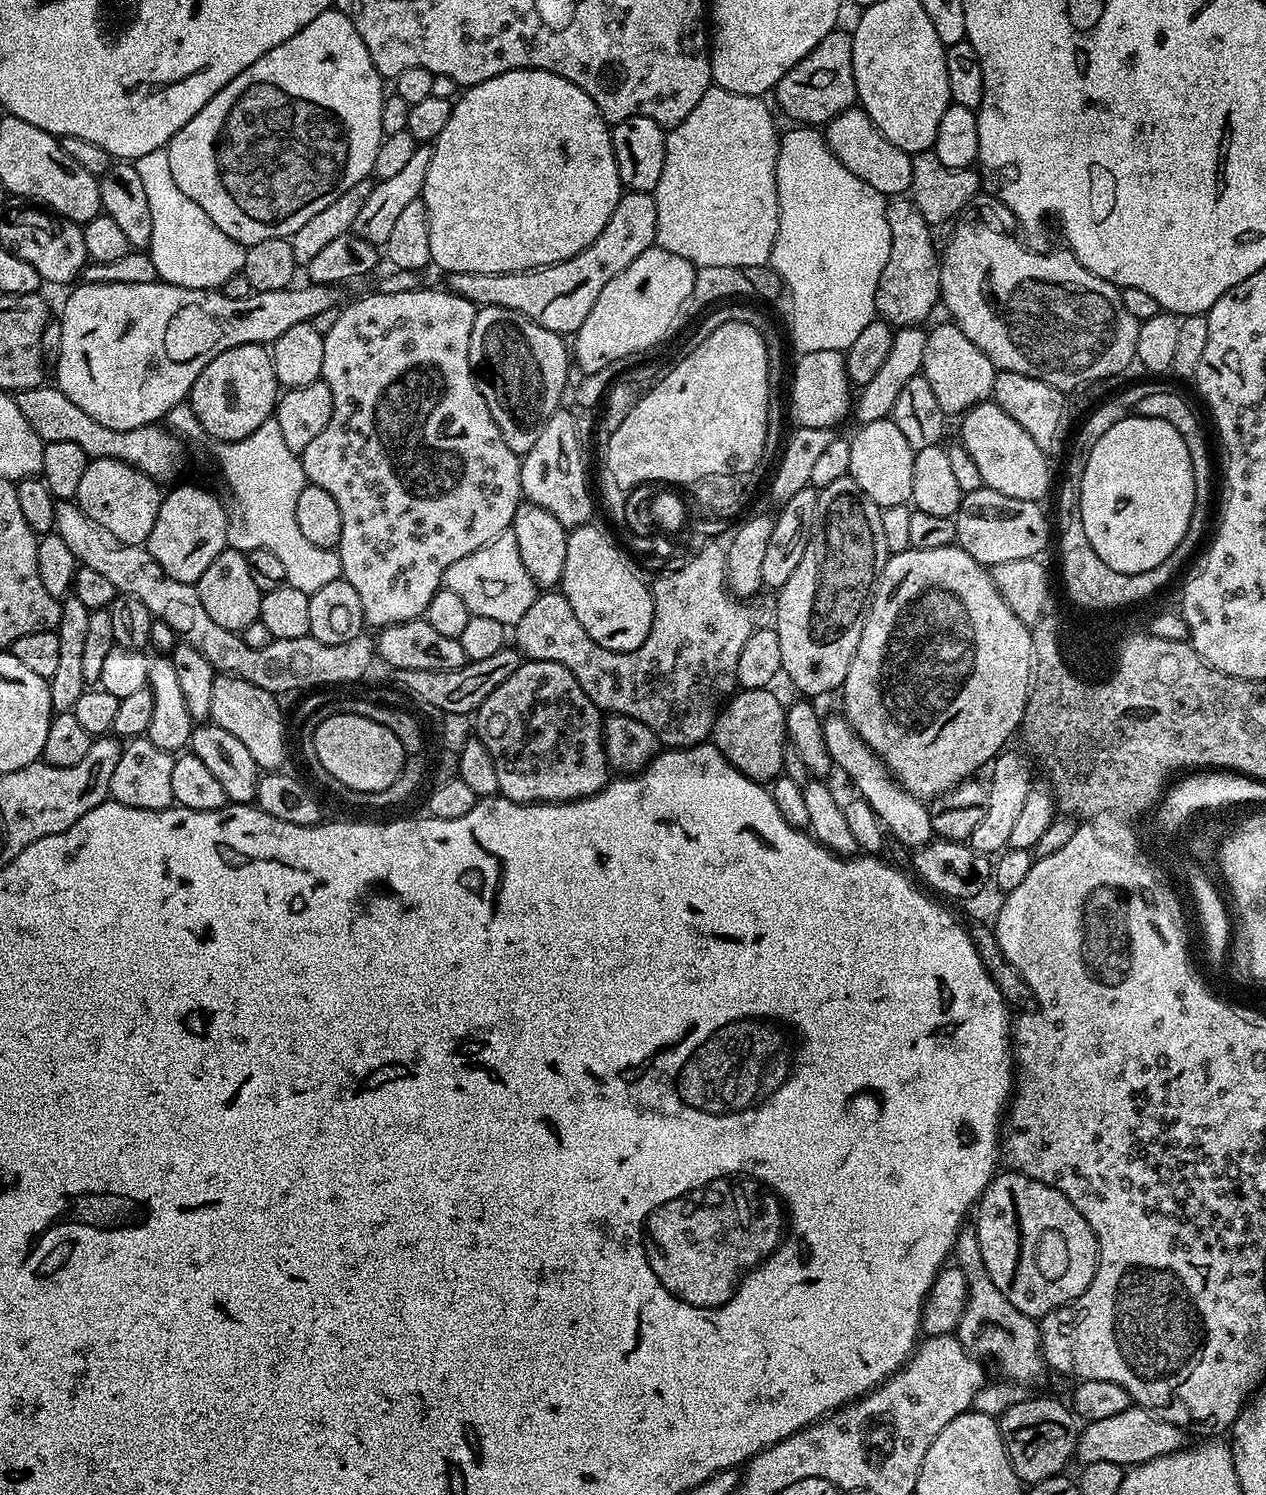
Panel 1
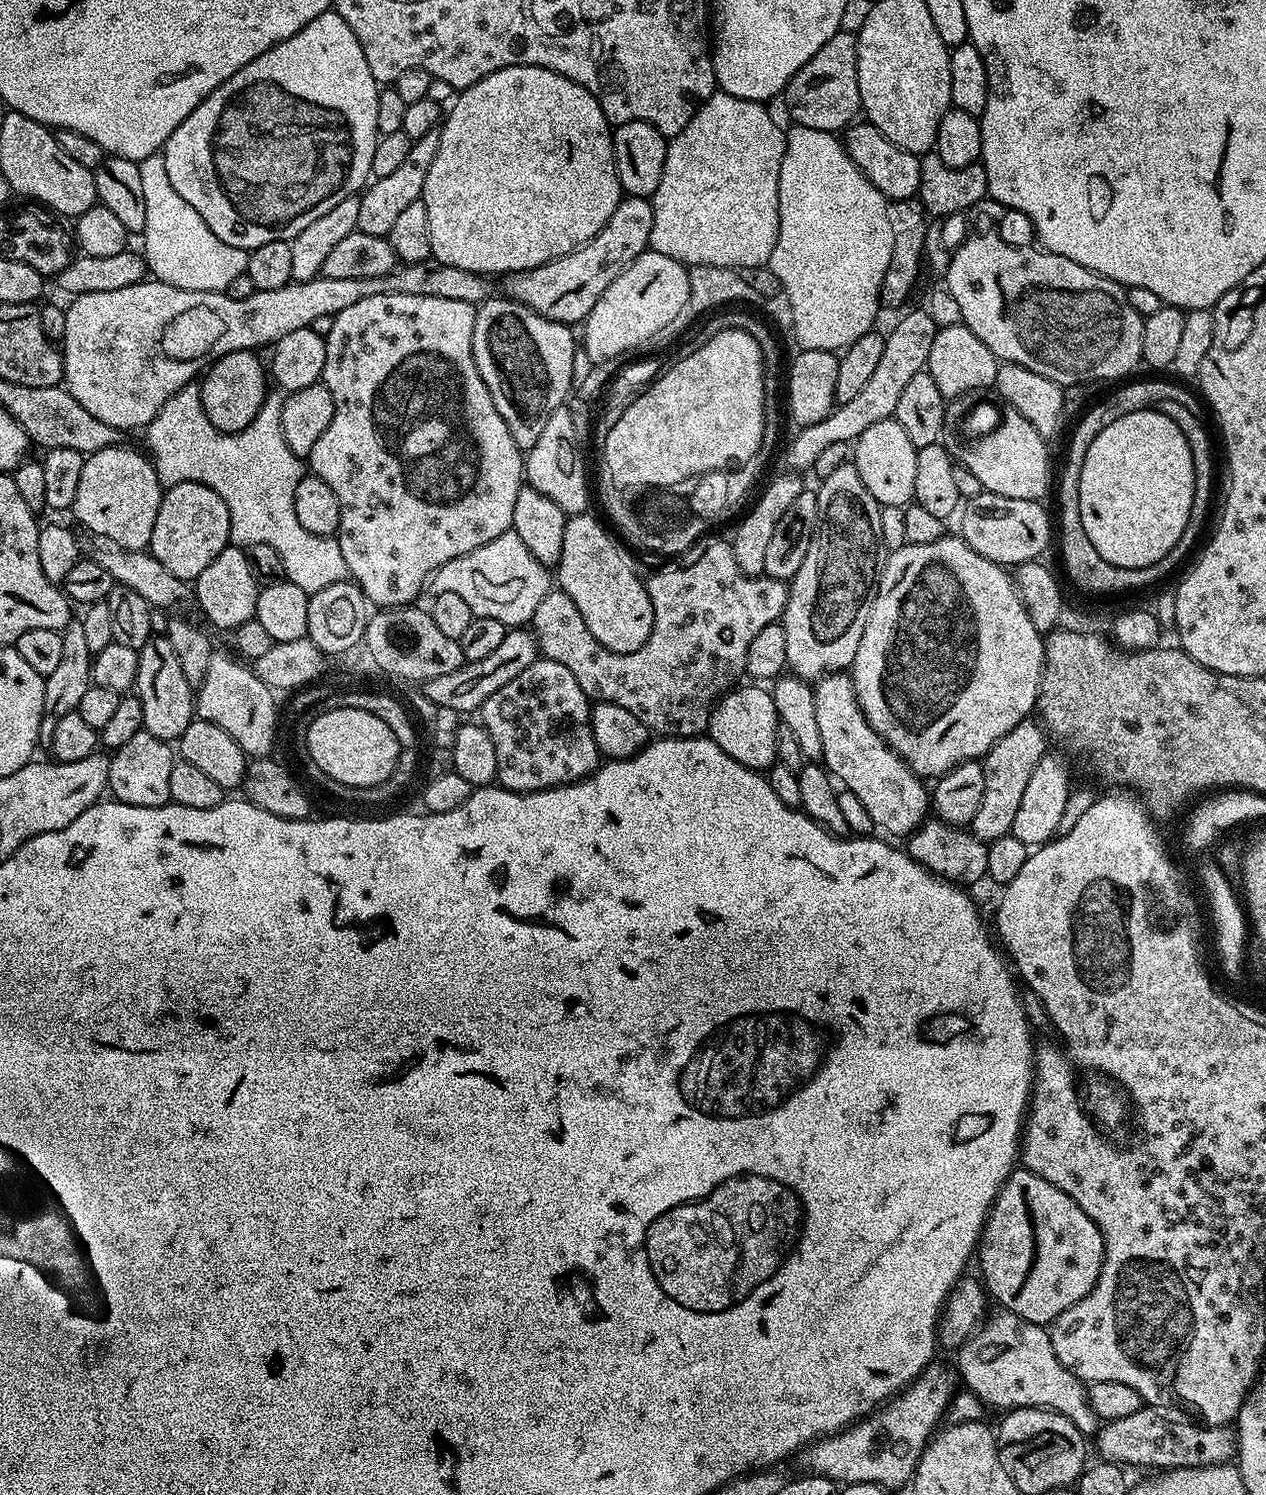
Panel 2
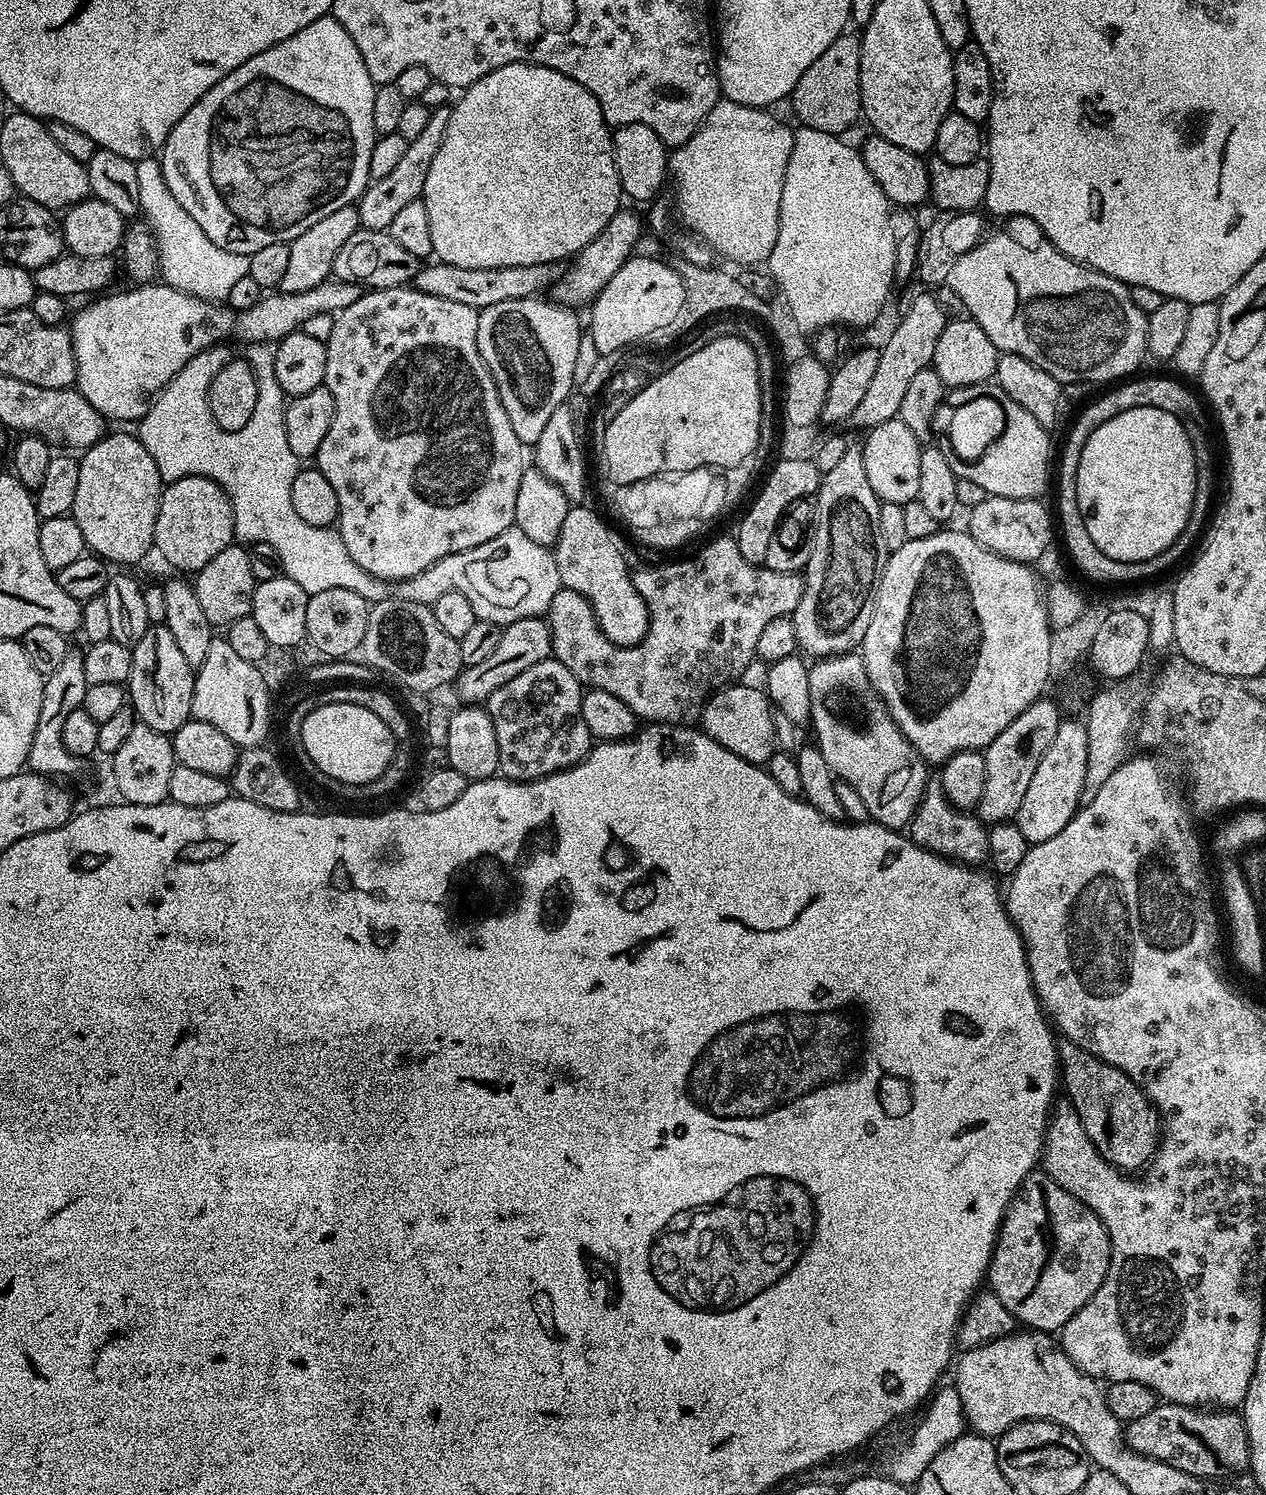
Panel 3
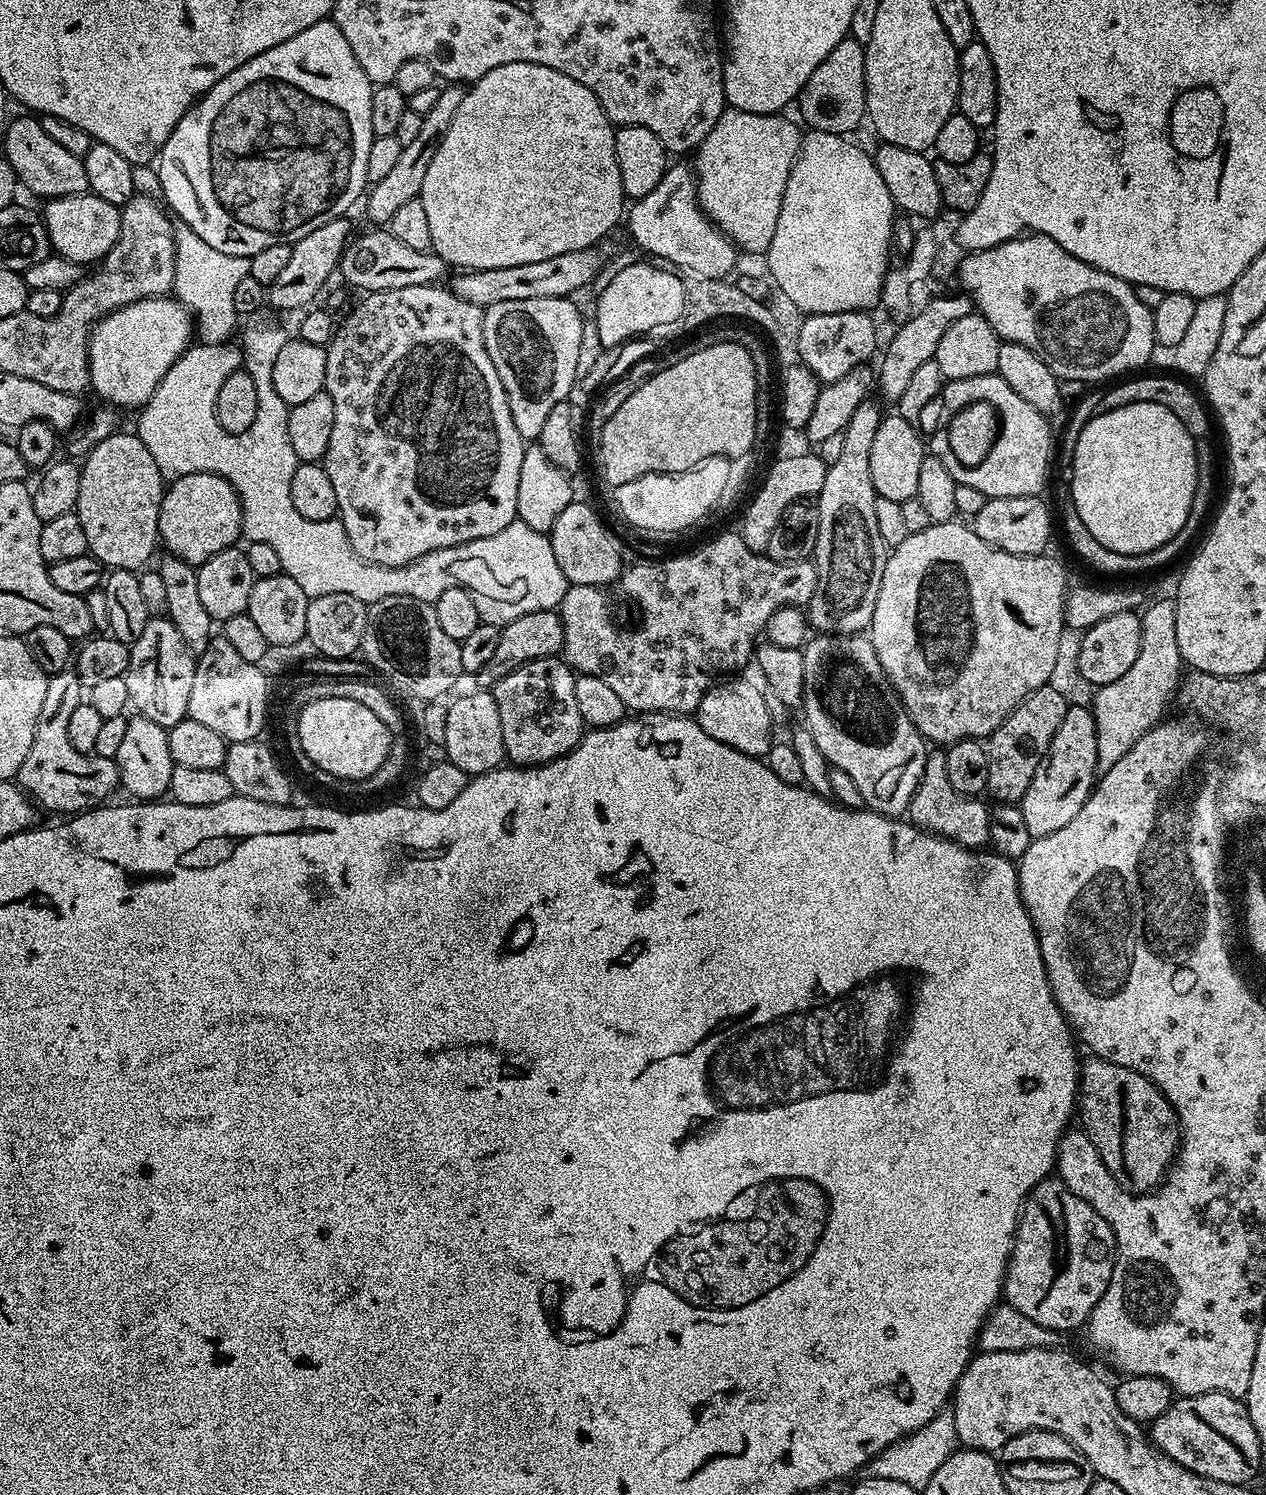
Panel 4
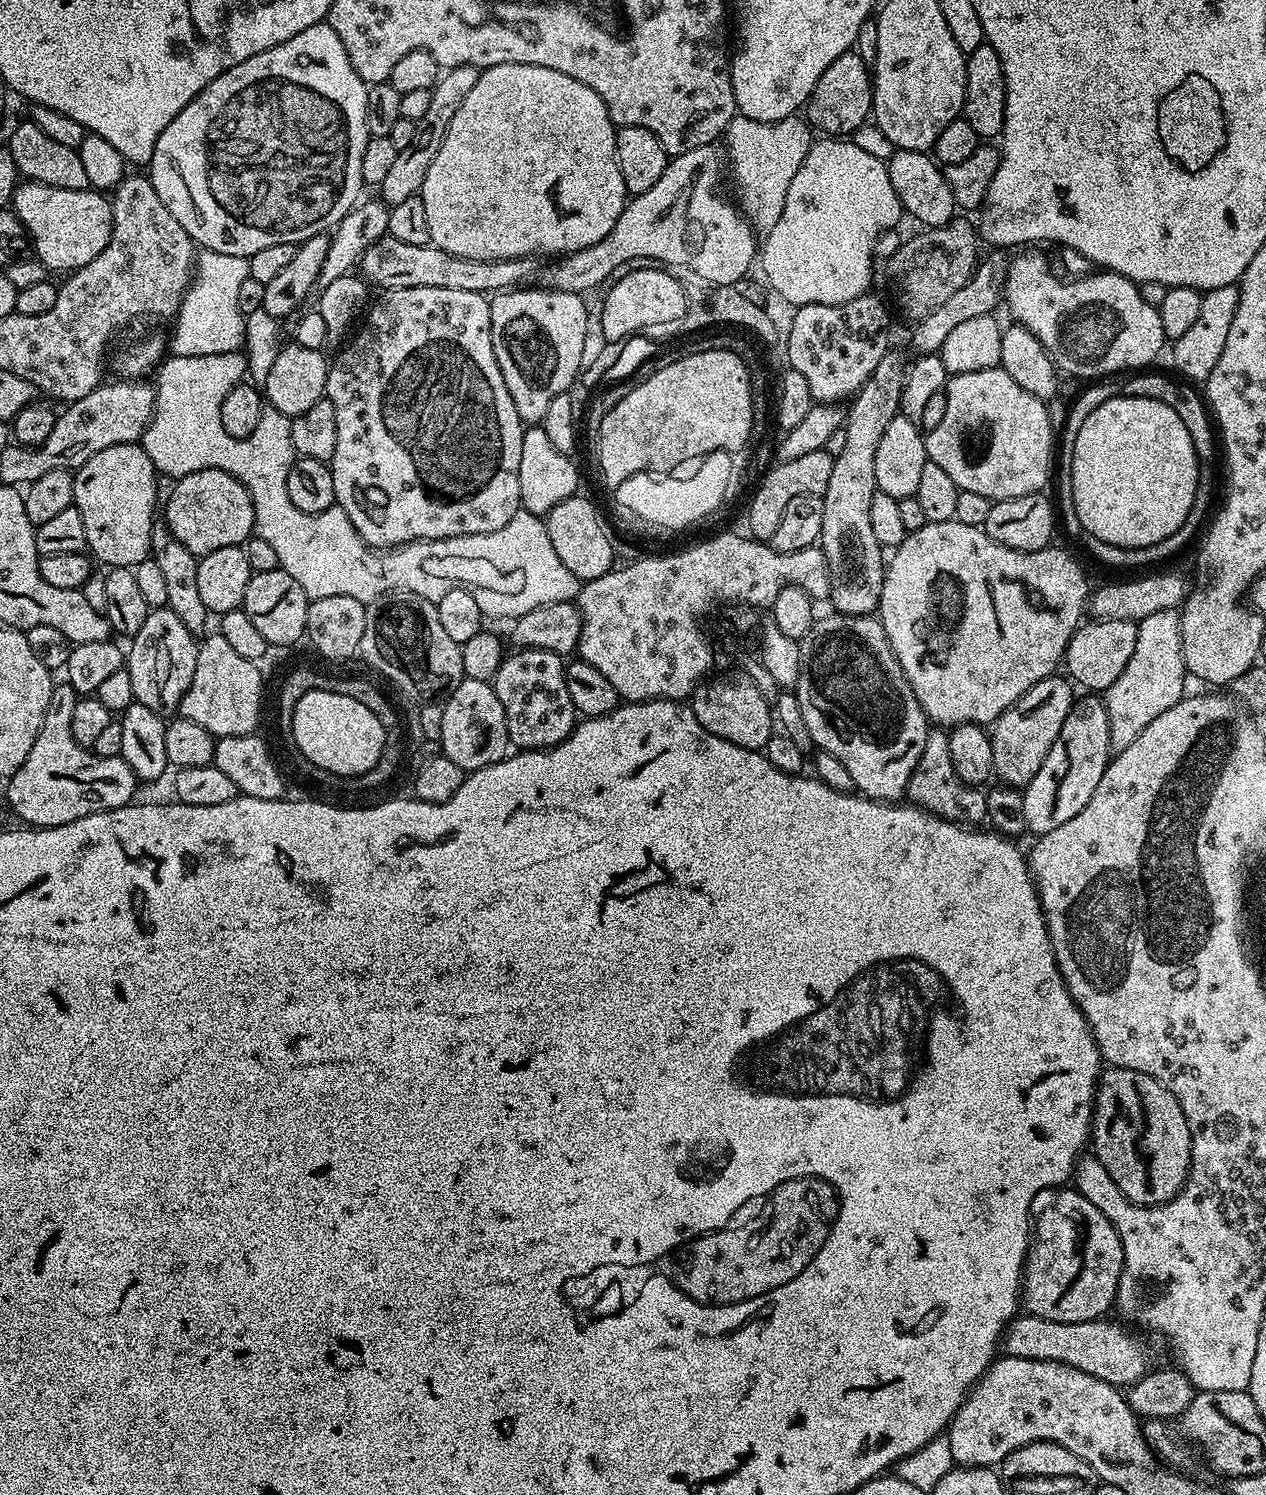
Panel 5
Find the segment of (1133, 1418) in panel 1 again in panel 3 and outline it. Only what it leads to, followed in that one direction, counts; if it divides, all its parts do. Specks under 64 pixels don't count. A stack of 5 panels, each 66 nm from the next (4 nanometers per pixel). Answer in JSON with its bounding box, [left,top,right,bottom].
[1124,1402,1249,1478]

